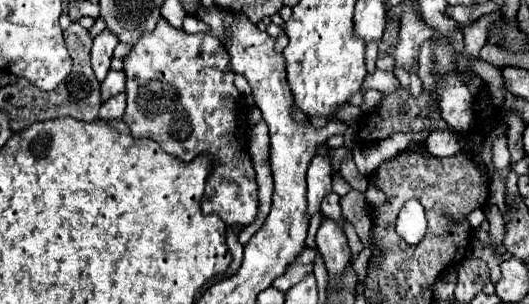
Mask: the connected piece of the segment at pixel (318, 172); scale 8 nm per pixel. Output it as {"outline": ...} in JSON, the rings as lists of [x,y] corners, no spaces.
{"outline":[[[318,153],[308,165],[308,215],[320,211],[322,199],[332,191],[332,167],[324,153]]]}

